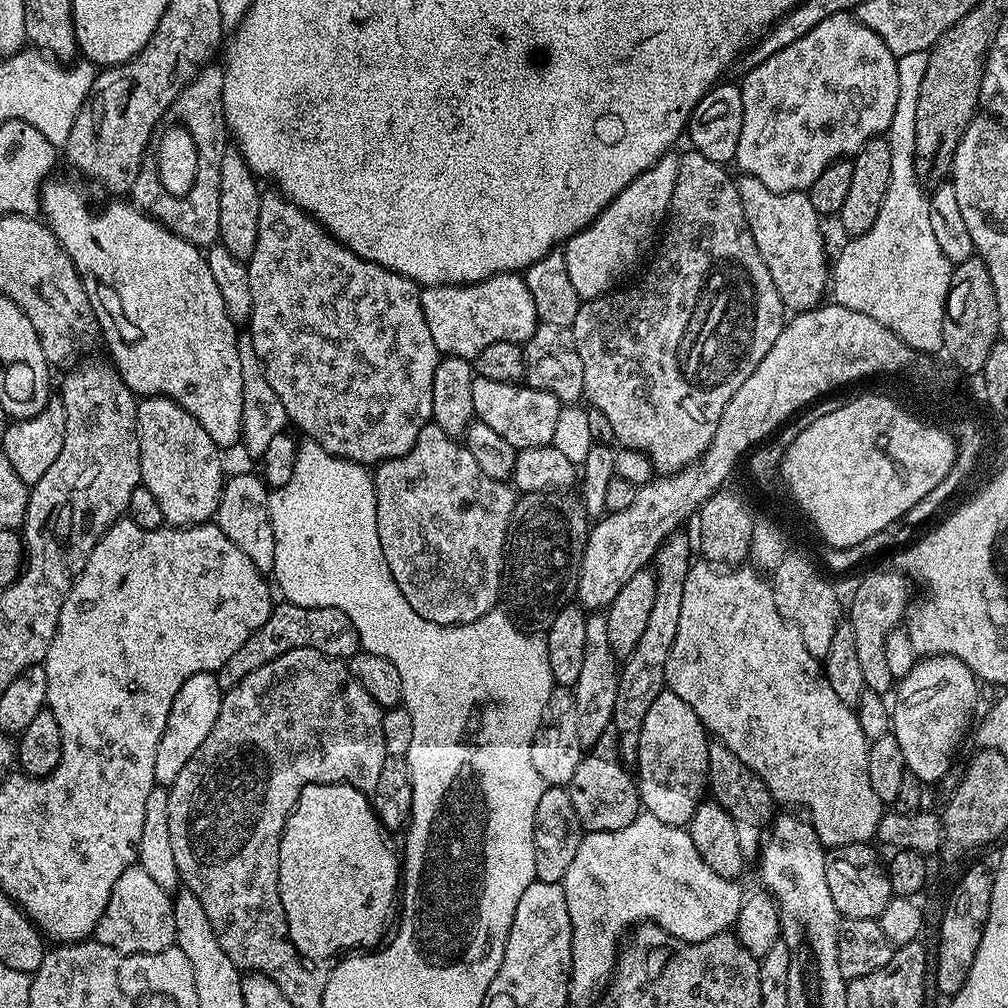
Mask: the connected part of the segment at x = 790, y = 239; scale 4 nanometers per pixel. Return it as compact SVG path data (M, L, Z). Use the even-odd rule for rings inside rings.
M741 175L736 180L736 189L738 198L742 198L742 210L746 214L750 234L754 234L754 246L758 246L762 262L766 262L766 270L770 270L774 286L778 286L778 298L782 298L785 309L797 313L817 307L830 288L830 256L824 253L824 232L820 229L822 217L814 210L814 206L810 206L807 191L775 192L762 186L758 178L746 175Z

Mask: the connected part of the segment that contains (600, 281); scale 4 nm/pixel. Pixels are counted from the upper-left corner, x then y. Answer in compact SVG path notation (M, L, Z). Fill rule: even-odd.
M669 154L638 174L638 178L634 178L622 194L606 205L598 218L594 218L587 228L583 228L577 236L571 236L563 245L566 274L570 274L570 282L581 301L593 300L613 291L619 285L616 283L643 258L644 251L653 247L662 225L668 219L674 182L678 178L676 161L677 157Z

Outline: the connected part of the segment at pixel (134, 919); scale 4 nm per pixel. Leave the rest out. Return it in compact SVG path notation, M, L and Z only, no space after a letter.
M138 866L127 868L114 882L114 890L110 890L110 902L106 902L106 910L98 922L94 939L99 944L110 946L122 954L154 954L176 943L174 930L173 897L146 870Z

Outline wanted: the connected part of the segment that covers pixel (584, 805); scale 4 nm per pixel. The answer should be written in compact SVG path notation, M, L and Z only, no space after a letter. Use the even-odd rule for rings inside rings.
M611 726L602 730L596 745L581 755L574 770L574 778L570 778L566 787L570 802L574 802L574 814L578 814L578 822L584 832L622 830L622 826L630 826L630 822L634 822L634 818L641 815L642 805L637 781L620 759L618 734Z

